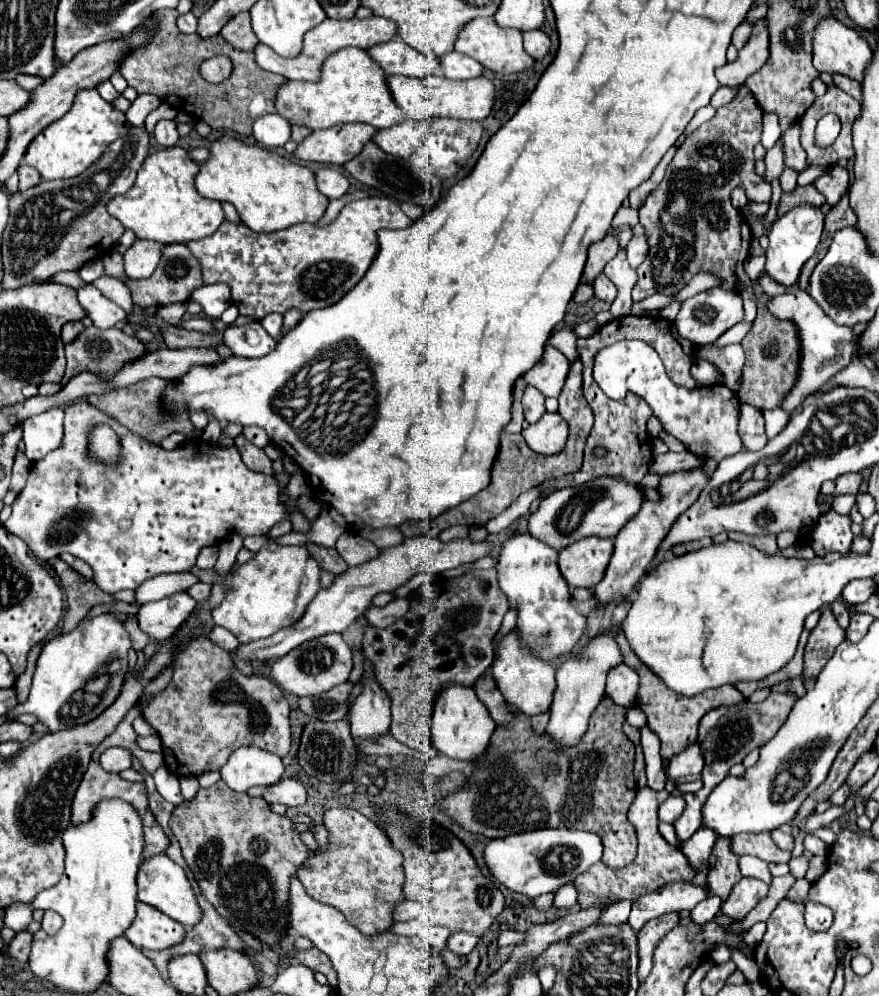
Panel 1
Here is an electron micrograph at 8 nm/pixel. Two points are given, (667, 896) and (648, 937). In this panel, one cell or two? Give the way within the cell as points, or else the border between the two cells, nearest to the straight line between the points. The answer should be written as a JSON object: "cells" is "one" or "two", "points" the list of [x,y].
{"cells":"two","points":[[637,934],[648,921],[651,921],[656,917],[661,917],[666,913],[678,912]]}

